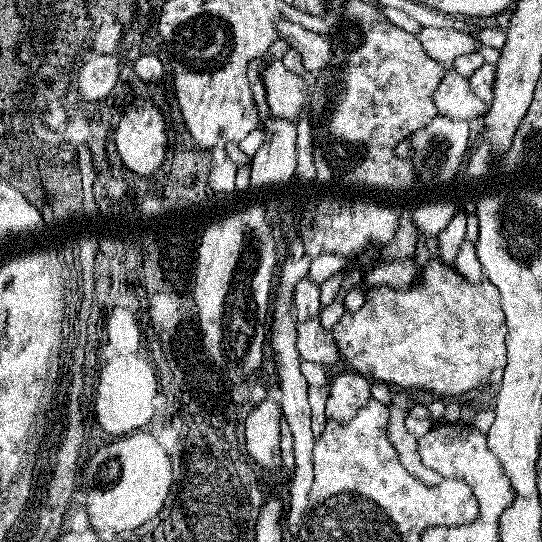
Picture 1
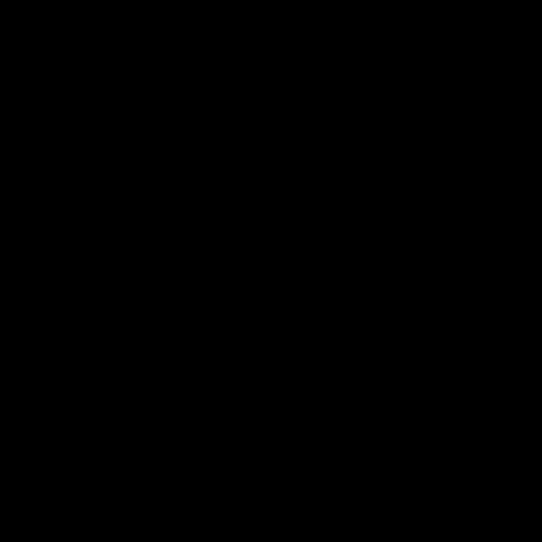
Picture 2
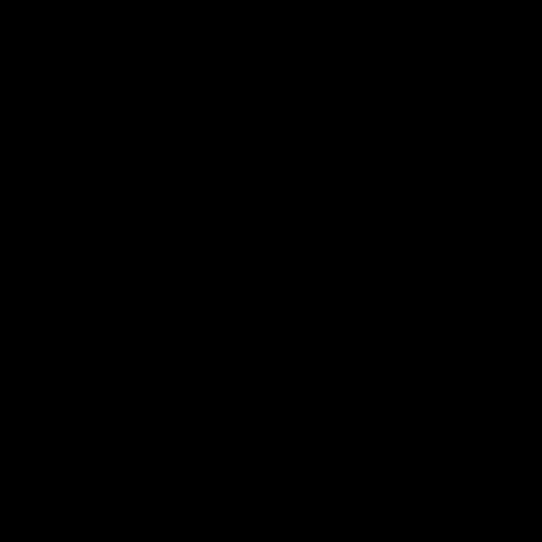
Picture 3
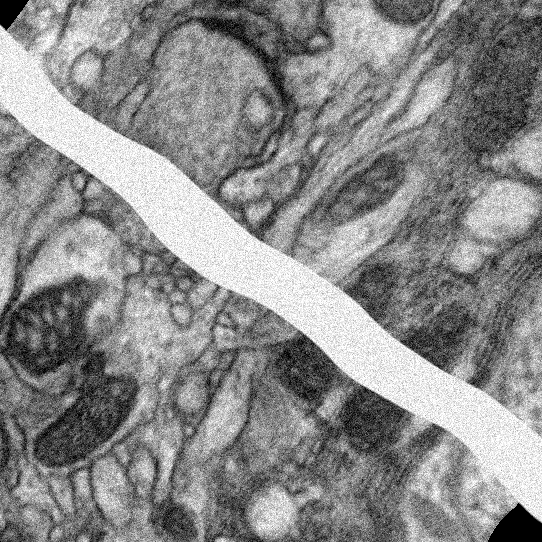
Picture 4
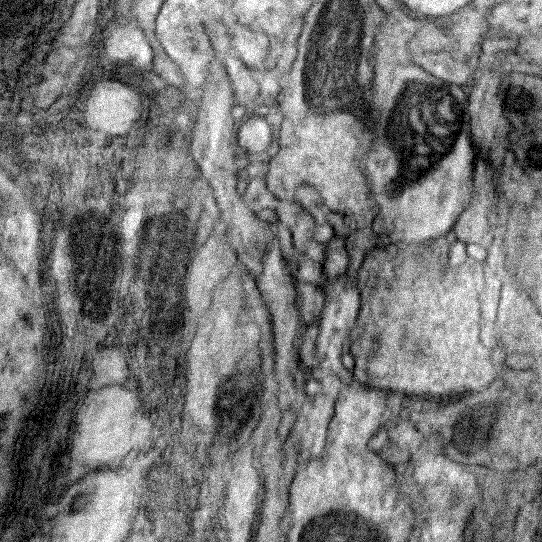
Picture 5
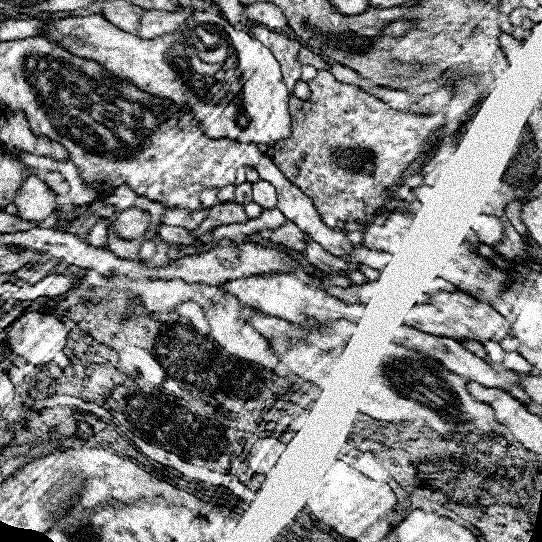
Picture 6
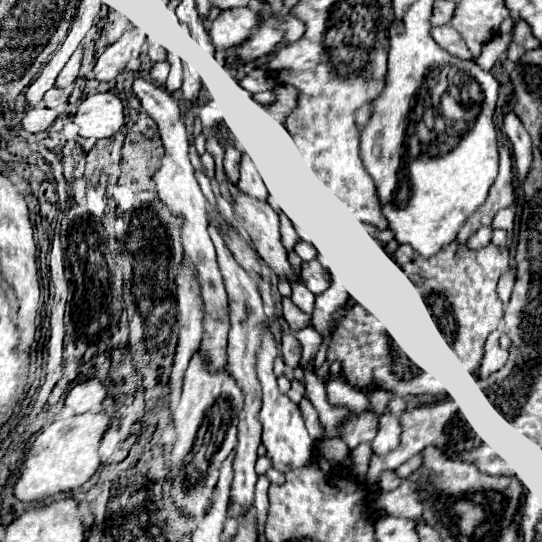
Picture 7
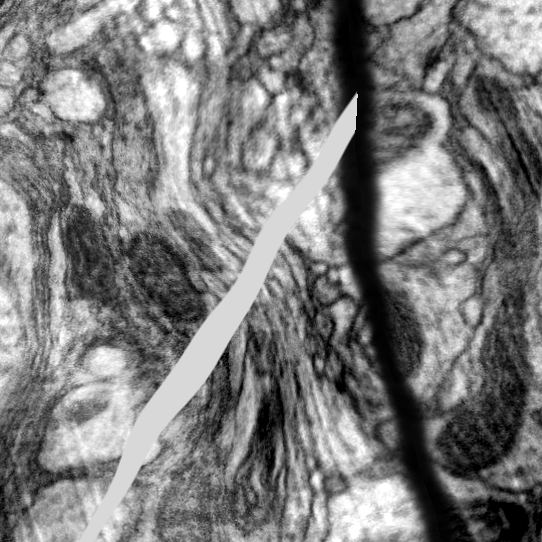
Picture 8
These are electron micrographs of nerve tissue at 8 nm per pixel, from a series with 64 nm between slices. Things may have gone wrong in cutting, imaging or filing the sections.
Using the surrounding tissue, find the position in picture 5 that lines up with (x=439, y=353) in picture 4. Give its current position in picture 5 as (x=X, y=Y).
(x=89, y=268)

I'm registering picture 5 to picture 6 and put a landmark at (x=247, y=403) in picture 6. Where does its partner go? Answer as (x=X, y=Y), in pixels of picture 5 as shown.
(x=144, y=327)

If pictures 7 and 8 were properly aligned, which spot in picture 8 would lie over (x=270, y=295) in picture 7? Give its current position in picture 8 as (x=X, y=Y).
(x=306, y=279)

